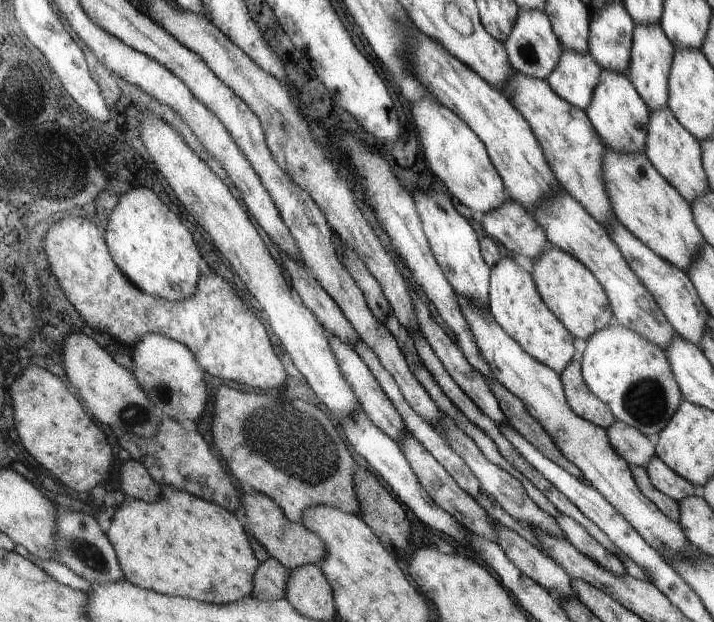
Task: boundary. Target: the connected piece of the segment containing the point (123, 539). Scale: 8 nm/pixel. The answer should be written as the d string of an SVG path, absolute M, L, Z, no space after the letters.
M160 484L160 486L162 492L162 496L159 498L160 502L147 503L142 499L126 497L121 504L116 506L115 513L111 518L110 528L108 528L106 534L116 551L125 578L127 580L130 578L130 582L134 582L136 586L146 586L146 590L158 590L160 594L174 594L174 596L186 596L186 598L198 598L198 600L204 600L204 602L208 602L208 584L210 584L210 602L218 602L218 604L240 600L240 598L244 598L244 596L248 596L250 592L253 592L253 576L260 562L252 550L249 541L250 534L238 521L236 515L226 507L218 506L218 503L188 494L186 491L178 490L172 485Z

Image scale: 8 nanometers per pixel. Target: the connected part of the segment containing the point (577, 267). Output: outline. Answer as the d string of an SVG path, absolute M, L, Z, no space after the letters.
M549 248L543 256L532 261L534 278L541 297L549 309L567 327L576 338L587 340L594 333L605 329L614 322L613 307L606 294L605 287L598 282L596 275L585 263L581 263L566 251Z

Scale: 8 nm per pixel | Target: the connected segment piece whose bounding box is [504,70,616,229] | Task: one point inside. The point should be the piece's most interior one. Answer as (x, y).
(575, 150)

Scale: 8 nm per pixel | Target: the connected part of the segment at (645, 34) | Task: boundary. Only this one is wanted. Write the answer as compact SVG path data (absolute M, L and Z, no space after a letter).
M660 24L636 25L633 34L633 47L631 48L631 66L627 77L633 81L641 97L645 99L650 111L669 108L670 98L670 74L671 66L675 58L673 42L670 42Z

